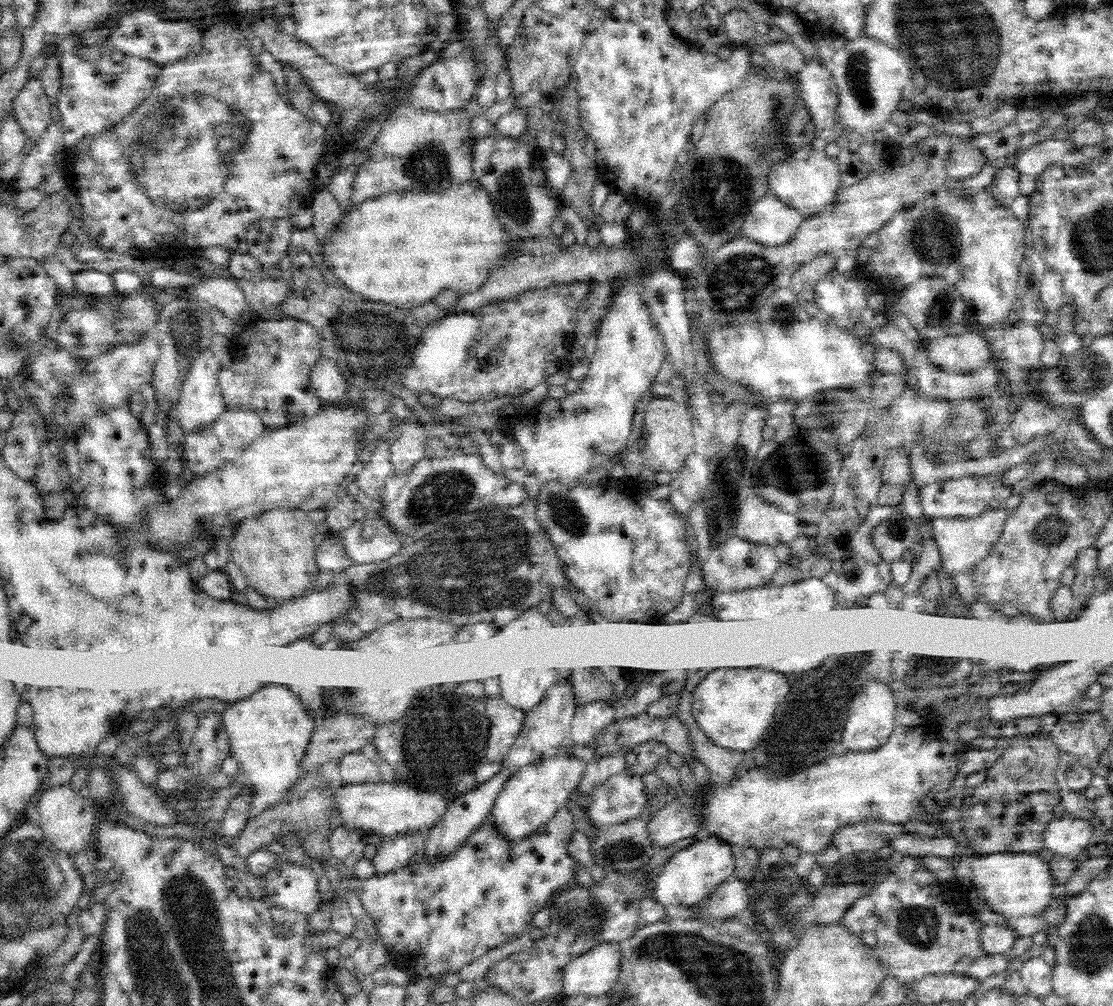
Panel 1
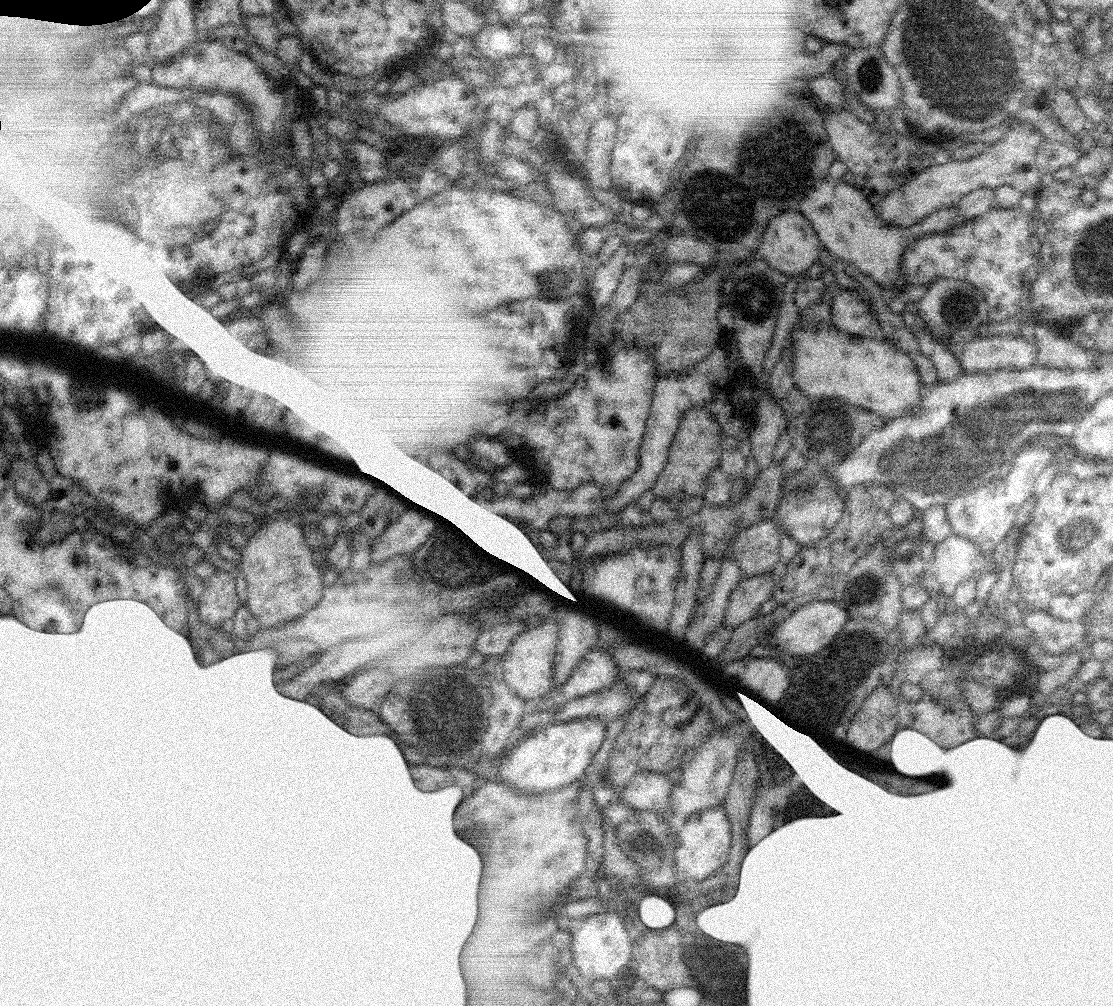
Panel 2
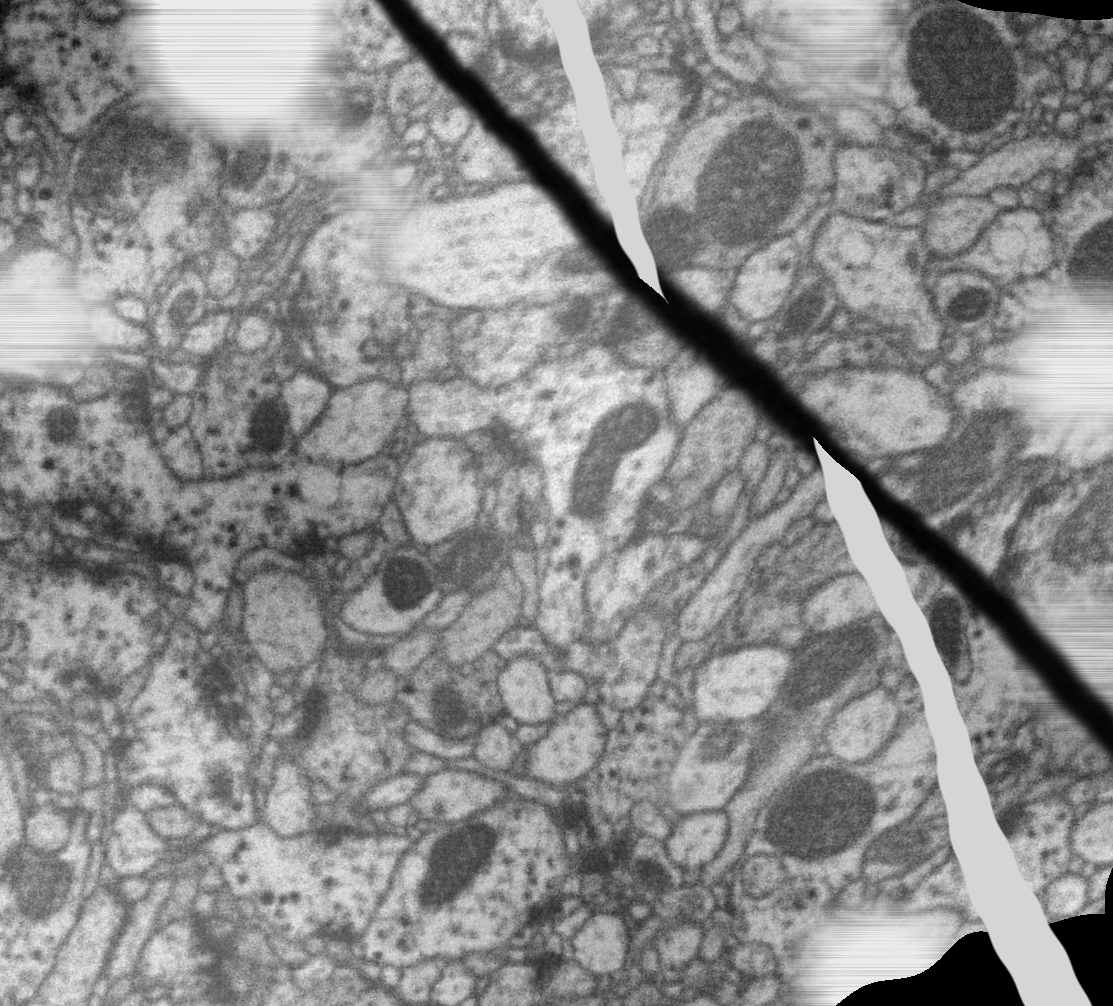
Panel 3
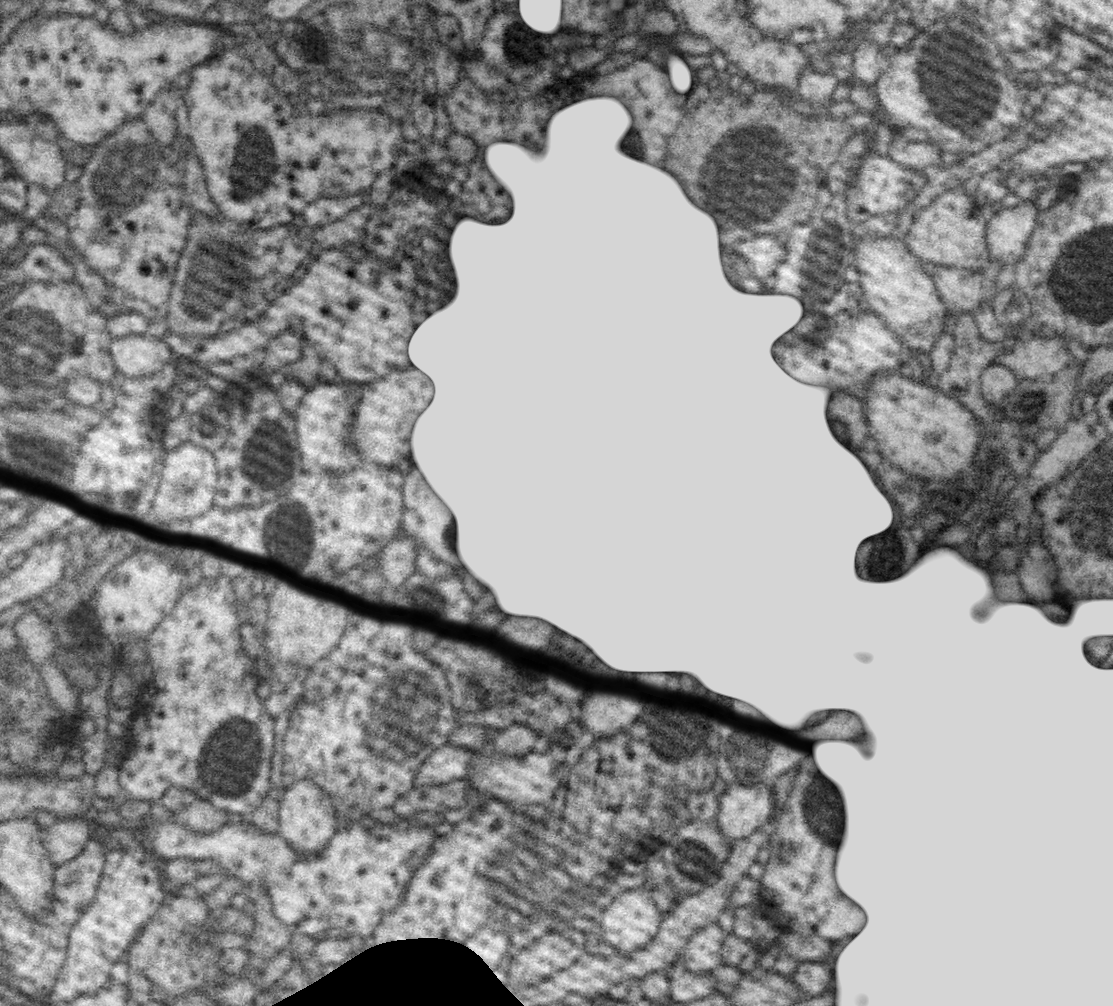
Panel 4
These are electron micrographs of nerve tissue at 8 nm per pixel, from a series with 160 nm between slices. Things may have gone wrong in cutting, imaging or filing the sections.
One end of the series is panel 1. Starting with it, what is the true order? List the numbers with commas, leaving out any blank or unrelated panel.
1, 2, 3, 4

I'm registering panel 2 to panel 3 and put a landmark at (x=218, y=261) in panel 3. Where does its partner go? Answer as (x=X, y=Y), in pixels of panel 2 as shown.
(x=230, y=269)

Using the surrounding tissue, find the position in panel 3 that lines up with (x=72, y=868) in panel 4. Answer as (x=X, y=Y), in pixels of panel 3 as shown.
(x=54, y=881)

